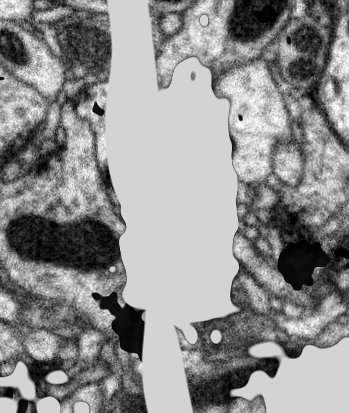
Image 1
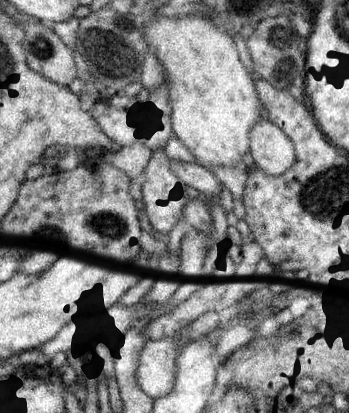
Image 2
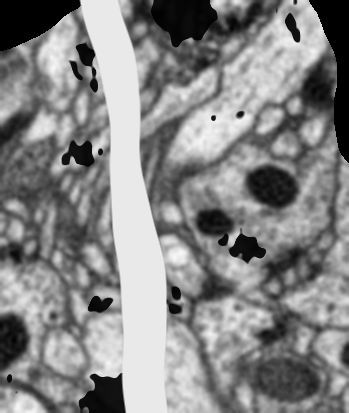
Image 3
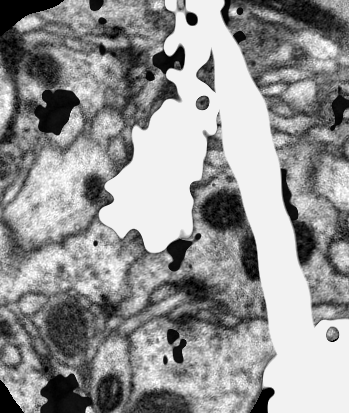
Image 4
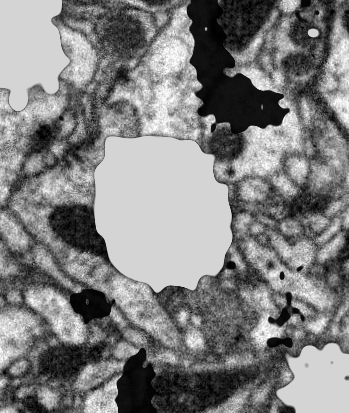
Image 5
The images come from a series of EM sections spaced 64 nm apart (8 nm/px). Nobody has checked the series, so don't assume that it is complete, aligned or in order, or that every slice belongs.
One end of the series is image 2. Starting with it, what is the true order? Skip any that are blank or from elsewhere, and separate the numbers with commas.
2, 3, 4, 1, 5

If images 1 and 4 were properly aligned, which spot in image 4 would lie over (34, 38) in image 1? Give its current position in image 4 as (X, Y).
(92, 375)

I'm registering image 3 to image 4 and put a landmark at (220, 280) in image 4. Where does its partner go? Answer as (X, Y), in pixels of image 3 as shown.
(282, 236)

